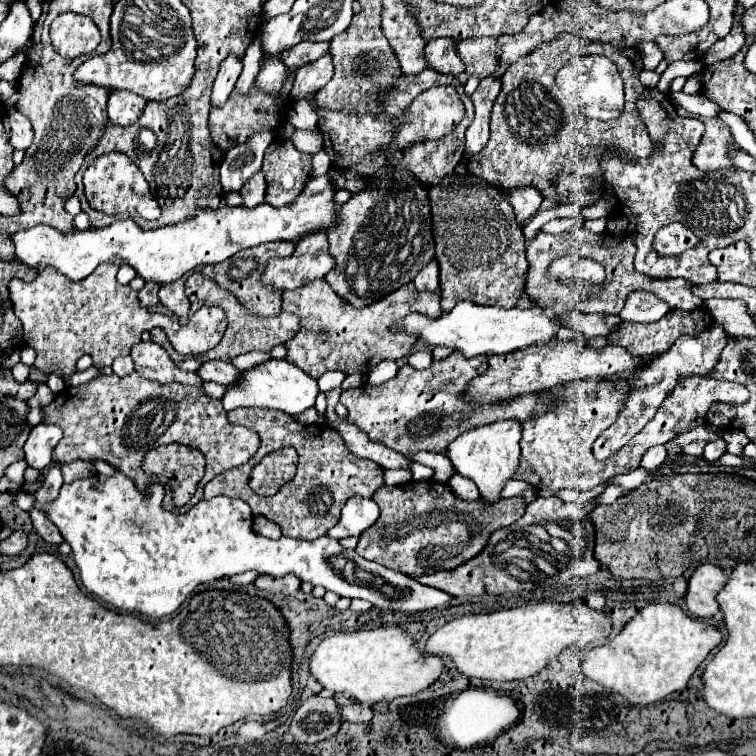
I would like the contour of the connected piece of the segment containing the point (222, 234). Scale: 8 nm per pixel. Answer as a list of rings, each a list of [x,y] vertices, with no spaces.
[[[321,175],[321,177],[311,177],[309,185],[305,185],[305,189],[297,195],[297,199],[285,207],[273,207],[261,203],[255,209],[247,209],[243,205],[197,209],[197,213],[189,217],[189,221],[149,231],[139,229],[133,223],[133,219],[113,221],[109,227],[103,229],[91,227],[73,233],[59,233],[49,225],[37,225],[13,233],[11,239],[15,241],[17,261],[39,269],[51,265],[71,281],[85,279],[95,271],[97,265],[109,261],[119,267],[131,265],[137,271],[137,275],[145,281],[169,283],[199,265],[227,261],[231,255],[235,255],[245,247],[255,247],[267,241],[297,241],[309,231],[329,229],[335,217],[333,193],[335,187],[331,185],[331,175]]]

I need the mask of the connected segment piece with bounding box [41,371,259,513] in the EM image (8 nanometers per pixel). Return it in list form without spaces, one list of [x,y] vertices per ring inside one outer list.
[[[135,371],[127,377],[99,375],[79,387],[65,387],[49,405],[41,407],[41,411],[43,423],[53,423],[63,429],[63,439],[53,449],[53,461],[69,463],[75,459],[101,459],[129,475],[137,489],[143,489],[147,481],[141,471],[145,451],[173,441],[199,447],[207,457],[207,471],[190,501],[177,510],[180,513],[189,511],[203,497],[207,481],[249,461],[259,447],[259,435],[255,431],[227,421],[221,399],[211,399],[199,387],[179,383],[159,385]]]

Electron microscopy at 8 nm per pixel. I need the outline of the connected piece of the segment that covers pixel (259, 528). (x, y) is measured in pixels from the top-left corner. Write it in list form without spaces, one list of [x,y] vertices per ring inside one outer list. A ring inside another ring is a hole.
[[[261,515],[253,517],[253,529],[255,529],[255,533],[259,533],[263,537],[269,537],[269,539],[279,539],[281,537],[281,527],[277,527],[275,521],[269,521]]]

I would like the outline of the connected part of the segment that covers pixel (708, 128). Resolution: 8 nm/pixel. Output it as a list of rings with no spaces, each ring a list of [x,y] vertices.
[[[701,117],[705,123],[705,133],[697,145],[697,153],[693,155],[693,165],[701,171],[715,171],[729,167],[731,163],[725,157],[725,145],[733,141],[731,131],[719,117]]]

